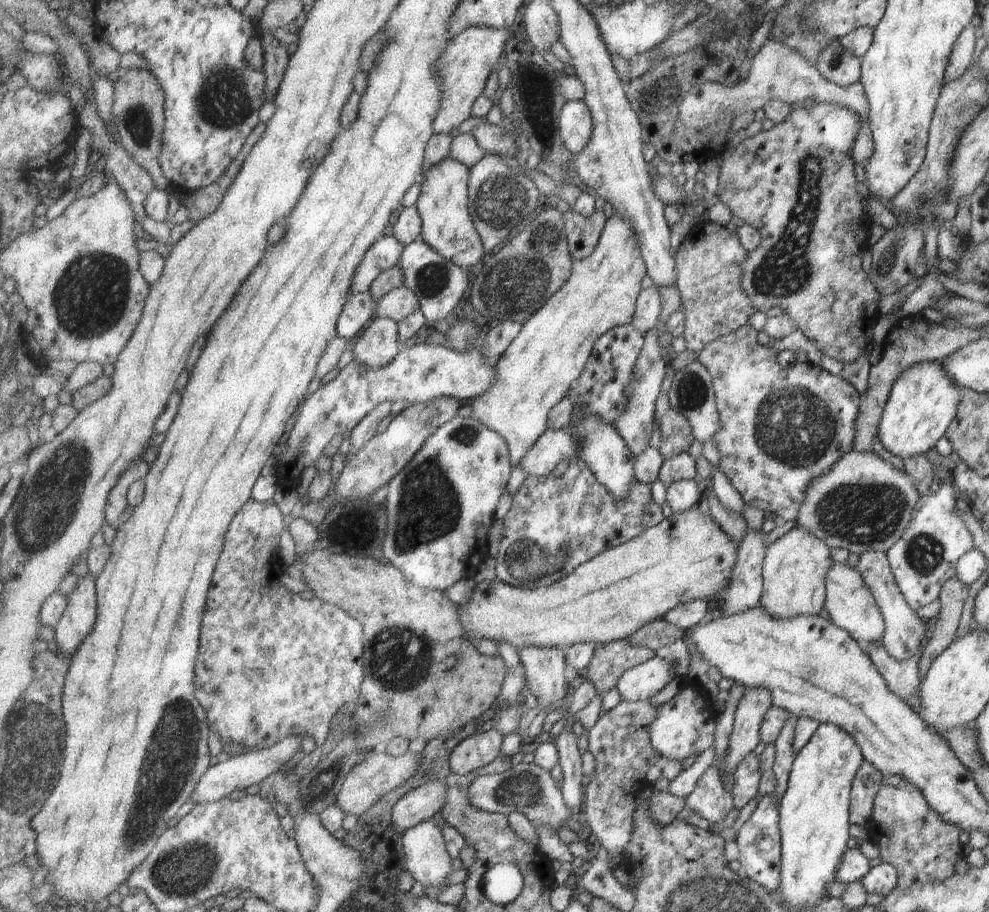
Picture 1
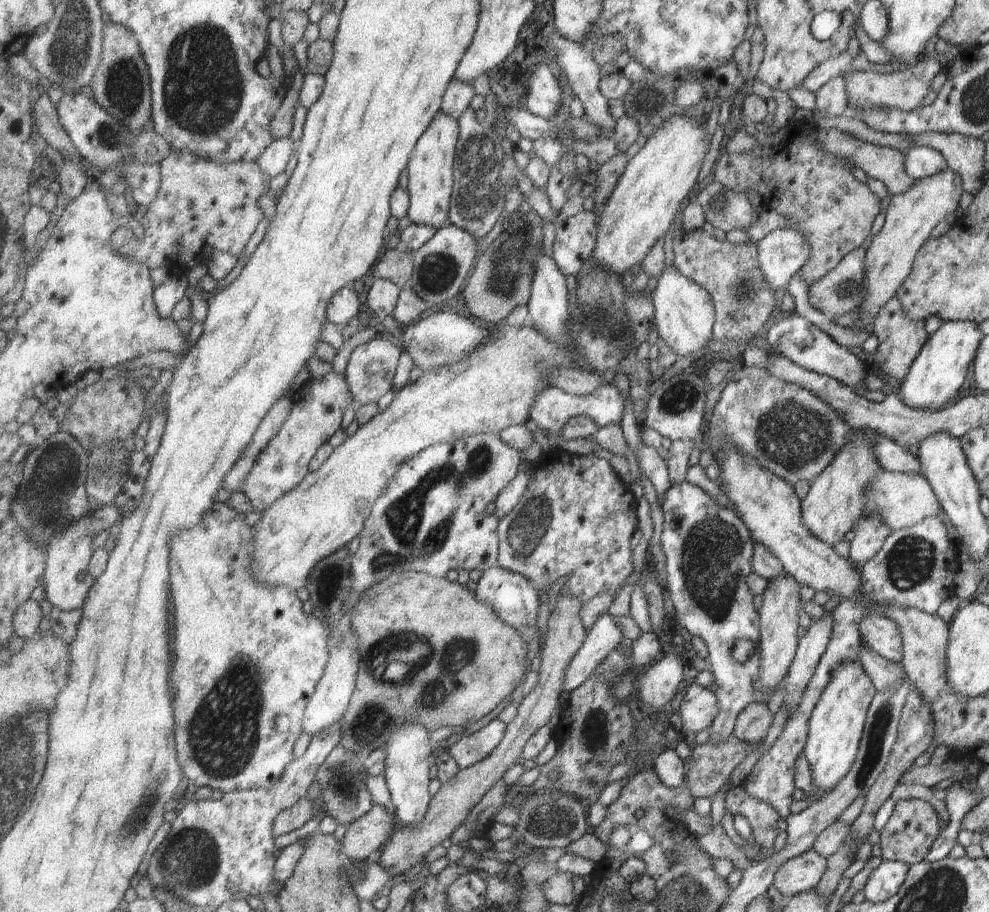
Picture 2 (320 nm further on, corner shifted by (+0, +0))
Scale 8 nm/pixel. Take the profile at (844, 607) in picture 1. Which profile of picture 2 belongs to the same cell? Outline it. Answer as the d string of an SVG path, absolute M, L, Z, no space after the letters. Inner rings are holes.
M865 614L857 622L857 632L858 640L875 654L890 662L901 663L901 636L891 620L875 614Z

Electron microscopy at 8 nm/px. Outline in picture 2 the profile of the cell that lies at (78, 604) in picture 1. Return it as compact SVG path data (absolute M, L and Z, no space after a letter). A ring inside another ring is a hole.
M114 504L103 505L91 513L89 522L79 520L79 524L73 524L63 534L51 540L46 550L46 572L41 583L46 593L45 597L52 607L67 612L84 608L87 596L90 596L91 588L94 587L95 579L90 572L90 565L96 550L93 546L95 535L103 530L110 532L116 529L116 525L125 518L123 514L119 514Z

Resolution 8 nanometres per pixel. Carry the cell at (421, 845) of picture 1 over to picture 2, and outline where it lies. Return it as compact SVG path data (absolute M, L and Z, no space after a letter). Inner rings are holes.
M423 724L404 725L395 730L395 736L391 736L391 742L384 748L387 752L387 768L385 778L397 810L398 826L419 826L429 812L431 804L431 792L429 792L429 768L431 768L431 754L434 752L434 744L429 738L431 730Z

